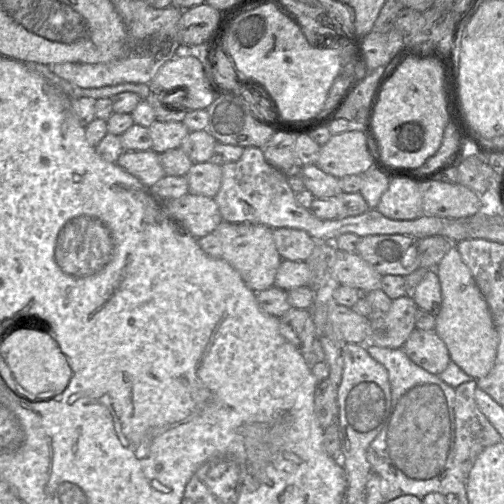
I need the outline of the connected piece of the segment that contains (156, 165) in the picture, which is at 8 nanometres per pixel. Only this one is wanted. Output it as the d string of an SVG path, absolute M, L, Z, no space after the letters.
M124 151L116 161L122 169L138 178L145 186L152 187L165 176L155 151Z

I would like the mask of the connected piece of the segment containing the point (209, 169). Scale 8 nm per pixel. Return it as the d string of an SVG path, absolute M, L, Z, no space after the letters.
M213 161L193 163L185 177L189 193L213 198L221 187L222 168Z

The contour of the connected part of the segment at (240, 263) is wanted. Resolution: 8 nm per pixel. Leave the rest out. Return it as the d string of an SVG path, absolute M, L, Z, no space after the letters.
M222 221L211 233L216 234L221 242L221 258L239 272L251 290L254 292L263 291L274 286L275 276L282 257L276 248L270 227L263 224Z

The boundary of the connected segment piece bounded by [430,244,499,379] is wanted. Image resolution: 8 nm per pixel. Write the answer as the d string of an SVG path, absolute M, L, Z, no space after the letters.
M452 244L450 249L446 252L444 257L441 259L439 264L436 266L436 268L430 268L430 269L435 269L435 271L439 277L440 285L441 285L441 295L442 295L441 309L438 312L438 314L436 315L436 325L435 325L436 334L445 343L445 345L448 349L451 361L454 362L455 364L457 364L467 375L472 377L472 379L480 379L480 378L487 376L495 364L497 348L498 348L498 343L499 343L499 336L498 336L497 330L495 328L488 304L487 304L483 294L481 293L480 289L478 288L469 267L462 260L462 257L457 249L456 244Z

